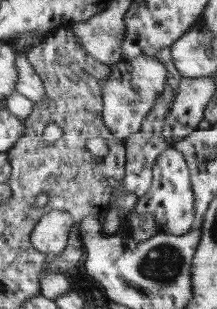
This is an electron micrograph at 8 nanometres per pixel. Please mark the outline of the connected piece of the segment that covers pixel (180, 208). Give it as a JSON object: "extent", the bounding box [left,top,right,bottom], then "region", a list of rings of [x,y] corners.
{"extent":[136,147,195,236],"region":[[[173,147],[167,149],[154,166],[153,186],[139,198],[136,211],[155,218],[160,232],[180,236],[190,232],[194,226],[195,195],[190,171],[184,156]]]}

